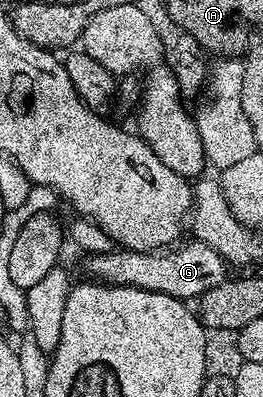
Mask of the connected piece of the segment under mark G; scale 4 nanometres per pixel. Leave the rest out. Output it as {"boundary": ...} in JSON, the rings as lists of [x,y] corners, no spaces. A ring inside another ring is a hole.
{"boundary":[[[195,239],[188,241],[187,245],[178,243],[165,251],[132,251],[121,247],[101,251],[85,258],[86,269],[91,273],[87,274],[103,285],[127,285],[183,299],[197,299],[204,291],[212,291],[212,287],[220,287],[220,283],[228,280],[228,262],[206,243]]]}

